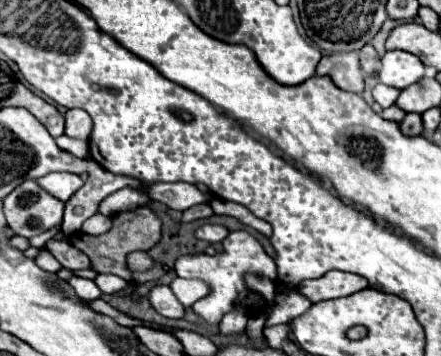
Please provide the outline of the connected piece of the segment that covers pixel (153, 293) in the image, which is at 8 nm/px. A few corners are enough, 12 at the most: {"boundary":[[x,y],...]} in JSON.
{"boundary":[[167,285],[149,291],[149,303],[163,317],[183,317],[183,305]]}

